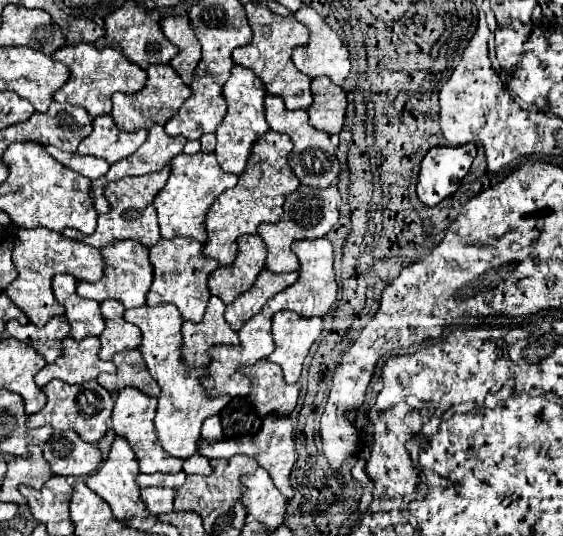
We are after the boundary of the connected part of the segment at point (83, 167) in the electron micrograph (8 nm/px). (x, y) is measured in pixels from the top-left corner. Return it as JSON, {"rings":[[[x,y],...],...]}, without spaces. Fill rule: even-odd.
{"rings":[[[44,146],[44,150],[52,158],[62,162],[64,166],[72,168],[74,172],[78,172],[78,174],[90,178],[90,180],[94,180],[98,176],[104,176],[108,172],[108,168],[110,168],[110,164],[106,164],[106,160],[98,160],[98,158],[92,158],[92,156],[82,156],[78,152],[70,154],[70,152],[62,152],[62,150],[54,148],[54,146]]]}

